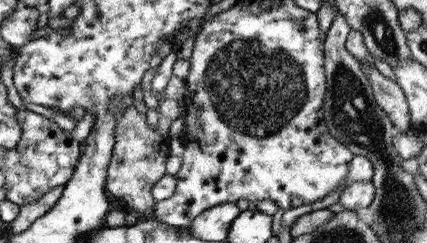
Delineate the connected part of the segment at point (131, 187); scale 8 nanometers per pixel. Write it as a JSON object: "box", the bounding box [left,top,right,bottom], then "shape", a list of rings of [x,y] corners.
{"box":[108,105,170,220],"shape":[[[132,105],[119,120],[116,129],[116,146],[109,168],[108,188],[112,195],[125,200],[133,212],[138,212],[139,220],[153,218],[155,198],[152,187],[166,174],[166,158],[170,155],[169,142],[159,125],[150,126],[146,115]]]}

